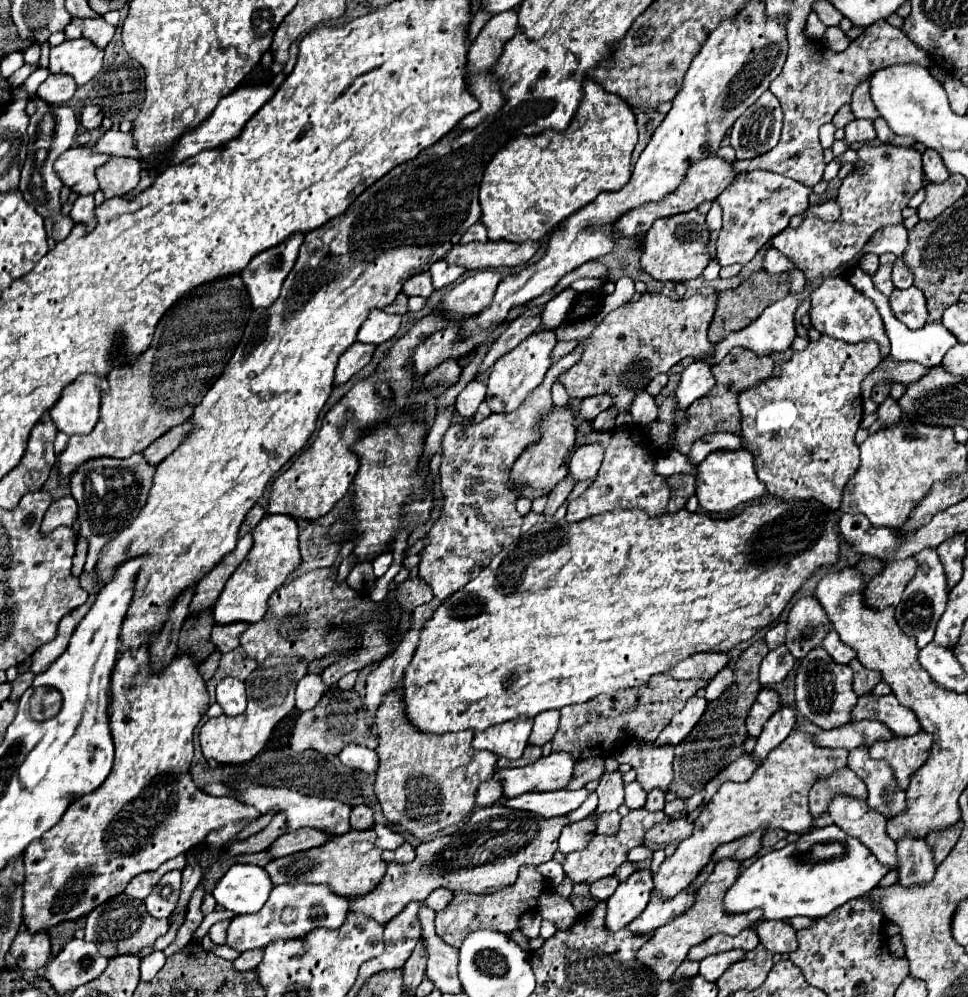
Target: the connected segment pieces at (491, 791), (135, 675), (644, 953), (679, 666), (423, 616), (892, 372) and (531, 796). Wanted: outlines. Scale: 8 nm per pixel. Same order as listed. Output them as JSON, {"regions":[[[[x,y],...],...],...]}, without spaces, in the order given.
{"regions":[[[[490,779],[490,781],[484,781],[480,787],[478,787],[478,793],[476,793],[476,803],[480,807],[488,807],[488,805],[494,805],[502,799],[504,795],[504,785],[502,781],[498,779]]],[[[140,645],[134,655],[124,651],[120,653],[112,673],[110,695],[110,733],[116,747],[112,773],[96,793],[76,799],[66,809],[60,823],[48,829],[40,841],[32,841],[24,851],[24,923],[30,933],[46,931],[60,921],[88,915],[92,907],[122,893],[128,881],[138,873],[158,869],[164,861],[202,843],[212,831],[252,821],[260,815],[254,807],[234,797],[206,795],[190,777],[188,765],[194,757],[192,733],[210,705],[206,683],[192,655],[176,655],[166,667],[154,671],[148,645]]],[[[732,859],[718,861],[712,875],[694,893],[694,899],[696,899],[694,905],[690,909],[686,909],[682,915],[678,915],[676,921],[670,921],[668,925],[656,929],[656,933],[646,941],[646,945],[642,945],[638,949],[638,953],[636,953],[638,961],[644,963],[648,969],[652,969],[660,981],[668,981],[672,977],[672,973],[684,961],[684,957],[686,957],[686,953],[692,945],[698,945],[698,943],[706,941],[708,937],[712,937],[716,933],[738,935],[742,929],[752,927],[754,923],[758,923],[762,919],[760,913],[742,913],[742,915],[726,915],[724,913],[722,899],[724,899],[724,893],[726,893],[728,885],[732,885],[732,881],[736,881],[736,877],[740,875],[738,867],[740,867],[740,863],[736,863]]],[[[694,653],[672,665],[668,675],[674,679],[712,679],[726,663],[728,657],[724,653]]],[[[436,597],[426,603],[426,605],[420,605],[414,609],[414,615],[412,615],[412,627],[410,631],[406,633],[406,637],[402,639],[402,643],[398,645],[398,649],[386,657],[384,661],[380,661],[376,665],[376,669],[368,675],[368,681],[366,681],[366,697],[364,697],[364,703],[366,703],[366,711],[374,717],[376,715],[376,709],[380,707],[384,695],[392,693],[394,687],[400,683],[402,679],[402,673],[404,673],[404,667],[408,665],[408,661],[412,659],[412,653],[416,649],[416,641],[418,641],[418,633],[424,625],[424,621],[432,615],[432,611],[440,605],[440,601],[436,601]]],[[[884,359],[880,361],[880,365],[870,371],[860,389],[862,389],[862,397],[868,399],[868,377],[872,383],[880,383],[882,379],[890,379],[890,381],[896,381],[896,383],[912,383],[912,381],[918,381],[924,373],[928,371],[928,367],[922,367],[922,365],[916,365],[914,361],[892,361],[892,359]]],[[[586,787],[578,791],[556,791],[556,793],[524,793],[514,799],[504,799],[504,805],[512,809],[522,809],[522,811],[532,811],[542,817],[558,817],[566,815],[568,811],[578,809],[592,791]]]]}

